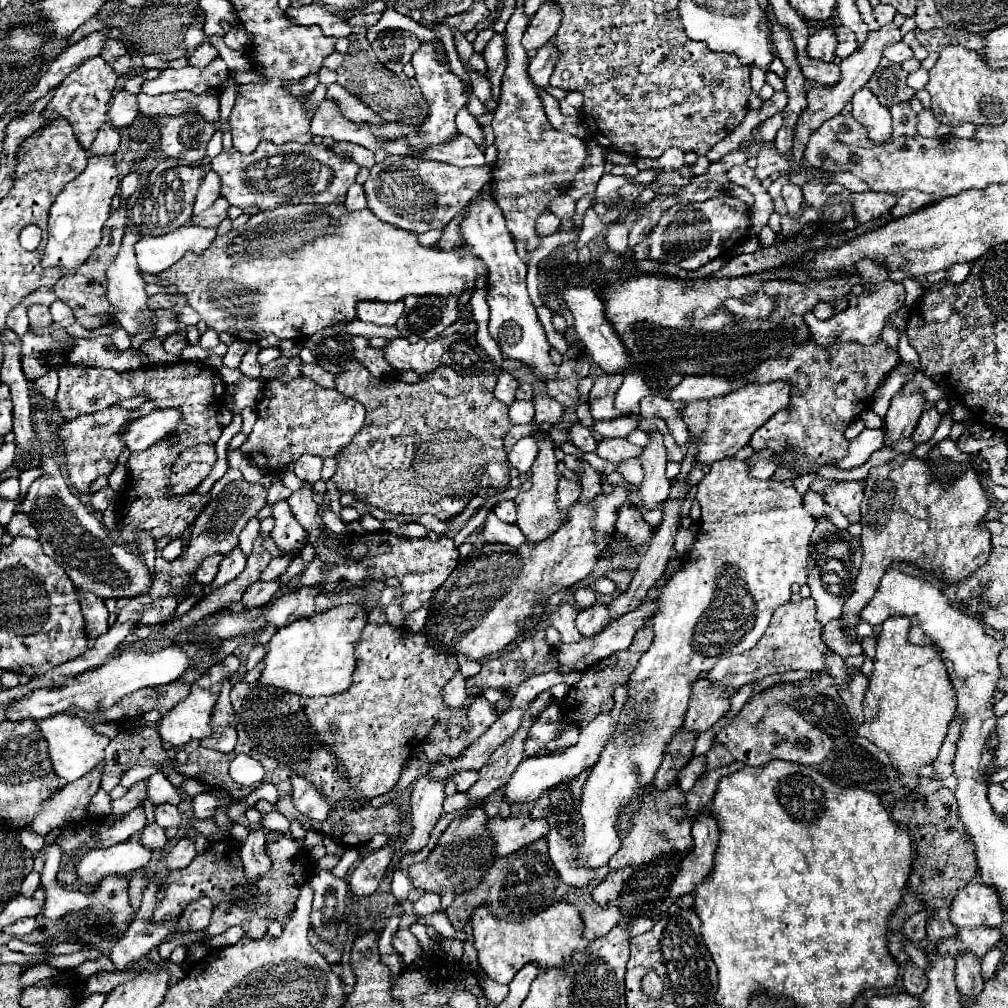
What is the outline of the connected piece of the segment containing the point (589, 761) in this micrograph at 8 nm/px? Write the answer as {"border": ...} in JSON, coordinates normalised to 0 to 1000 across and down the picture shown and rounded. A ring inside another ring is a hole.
{"border":[[[601,706],[601,708],[595,708],[593,712],[589,712],[587,716],[583,716],[581,720],[577,720],[575,722],[575,734],[573,734],[573,738],[565,740],[556,750],[542,748],[542,750],[534,750],[534,752],[532,750],[530,752],[520,752],[516,756],[514,764],[502,776],[502,784],[500,784],[502,794],[506,798],[512,798],[512,796],[530,796],[540,786],[544,786],[546,782],[550,782],[552,778],[556,778],[560,774],[565,774],[565,772],[571,772],[577,764],[587,762],[589,756],[593,756],[595,746],[599,744],[599,740],[607,734],[607,728],[611,728],[611,724],[613,722],[607,718],[605,706]]]}

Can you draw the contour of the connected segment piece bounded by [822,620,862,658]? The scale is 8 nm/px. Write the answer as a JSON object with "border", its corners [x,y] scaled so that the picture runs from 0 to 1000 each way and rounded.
{"border":[[[825,615],[825,617],[821,617],[821,619],[815,623],[815,637],[817,637],[823,645],[827,645],[831,651],[835,651],[835,653],[855,649],[855,641],[853,641],[853,639],[845,639],[845,637],[839,633],[839,629],[837,629],[837,625],[833,623],[833,617],[831,617],[831,615]]]}

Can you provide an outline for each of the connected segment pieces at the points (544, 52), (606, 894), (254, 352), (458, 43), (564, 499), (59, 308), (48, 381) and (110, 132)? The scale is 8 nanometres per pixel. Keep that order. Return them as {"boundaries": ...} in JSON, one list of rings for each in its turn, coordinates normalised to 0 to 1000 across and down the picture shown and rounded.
{"boundaries":[[[[542,44],[538,50],[534,50],[532,58],[526,60],[524,63],[524,75],[532,85],[544,85],[550,62],[554,60],[554,50],[550,48],[550,44]]],[[[619,861],[619,863],[605,865],[603,871],[589,881],[589,885],[587,885],[589,895],[595,897],[595,899],[605,899],[605,897],[609,897],[609,895],[615,891],[615,887],[617,887],[617,883],[619,883],[619,877],[621,877],[623,871],[627,869],[627,865],[629,865],[627,861]]],[[[248,345],[244,351],[242,351],[242,355],[240,355],[240,361],[238,361],[238,369],[240,371],[244,371],[244,373],[248,373],[248,375],[256,375],[258,373],[258,367],[260,367],[260,363],[256,361],[256,345]]],[[[452,30],[449,32],[451,46],[458,63],[464,63],[470,52],[468,44],[458,34]]],[[[558,472],[554,480],[554,504],[565,504],[573,496],[575,488],[577,484],[573,476],[563,476]]],[[[56,298],[56,300],[50,304],[50,310],[52,310],[52,317],[58,319],[60,323],[69,323],[69,321],[73,321],[73,312],[71,312],[71,308],[69,308],[63,300],[60,300],[60,298]]],[[[56,367],[48,369],[46,373],[42,373],[42,375],[38,375],[38,377],[34,379],[34,387],[36,387],[42,395],[46,395],[46,397],[54,397],[54,395],[56,395],[56,383],[58,383]]],[[[105,121],[101,125],[101,129],[97,131],[97,135],[95,135],[93,143],[91,143],[91,149],[87,149],[87,153],[115,151],[117,149],[117,141],[119,141],[119,131],[109,121]]]]}

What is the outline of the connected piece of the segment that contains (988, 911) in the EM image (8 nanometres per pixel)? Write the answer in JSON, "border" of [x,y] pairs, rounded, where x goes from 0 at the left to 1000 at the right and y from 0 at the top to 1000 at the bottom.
{"border":[[[962,875],[948,887],[942,903],[942,913],[950,921],[992,921],[994,897],[988,883],[978,877]]]}

